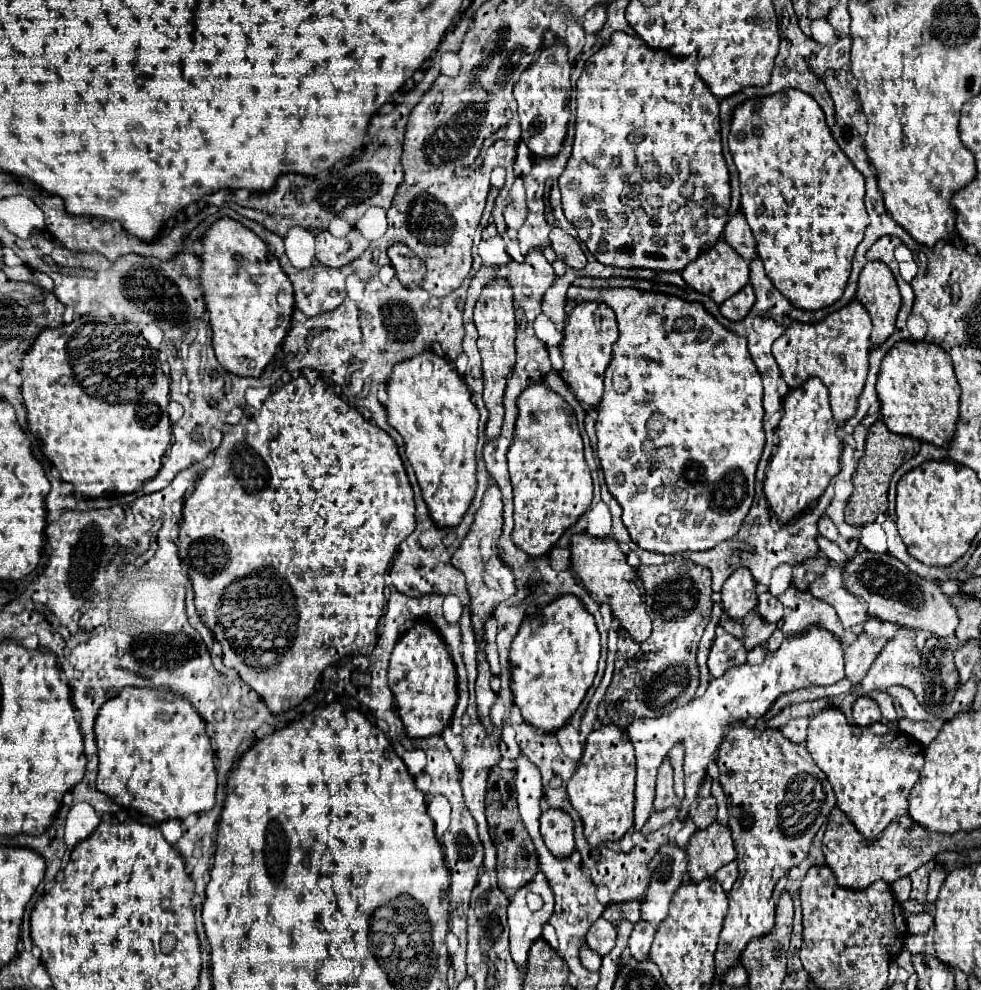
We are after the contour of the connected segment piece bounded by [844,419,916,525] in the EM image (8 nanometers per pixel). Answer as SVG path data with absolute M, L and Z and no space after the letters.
M878 419L870 431L868 431L868 439L866 439L866 451L864 457L858 461L858 469L854 473L854 493L846 505L846 523L850 525L866 525L872 523L878 515L886 513L888 509L888 483L894 475L894 471L904 463L910 461L916 455L916 445L914 439L910 437L902 437L896 433L890 433L888 427L884 425L882 419Z

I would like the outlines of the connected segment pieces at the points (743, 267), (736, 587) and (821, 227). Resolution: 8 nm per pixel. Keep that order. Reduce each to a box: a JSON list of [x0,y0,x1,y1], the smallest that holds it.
[[682,239,748,305],[722,567,756,621],[728,89,870,311]]

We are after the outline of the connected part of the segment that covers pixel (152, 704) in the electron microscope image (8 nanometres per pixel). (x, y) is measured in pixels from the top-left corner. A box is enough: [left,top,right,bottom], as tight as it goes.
[94,687,216,823]

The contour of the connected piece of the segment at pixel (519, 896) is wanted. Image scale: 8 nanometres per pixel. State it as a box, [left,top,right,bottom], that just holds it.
[508,871,554,967]

